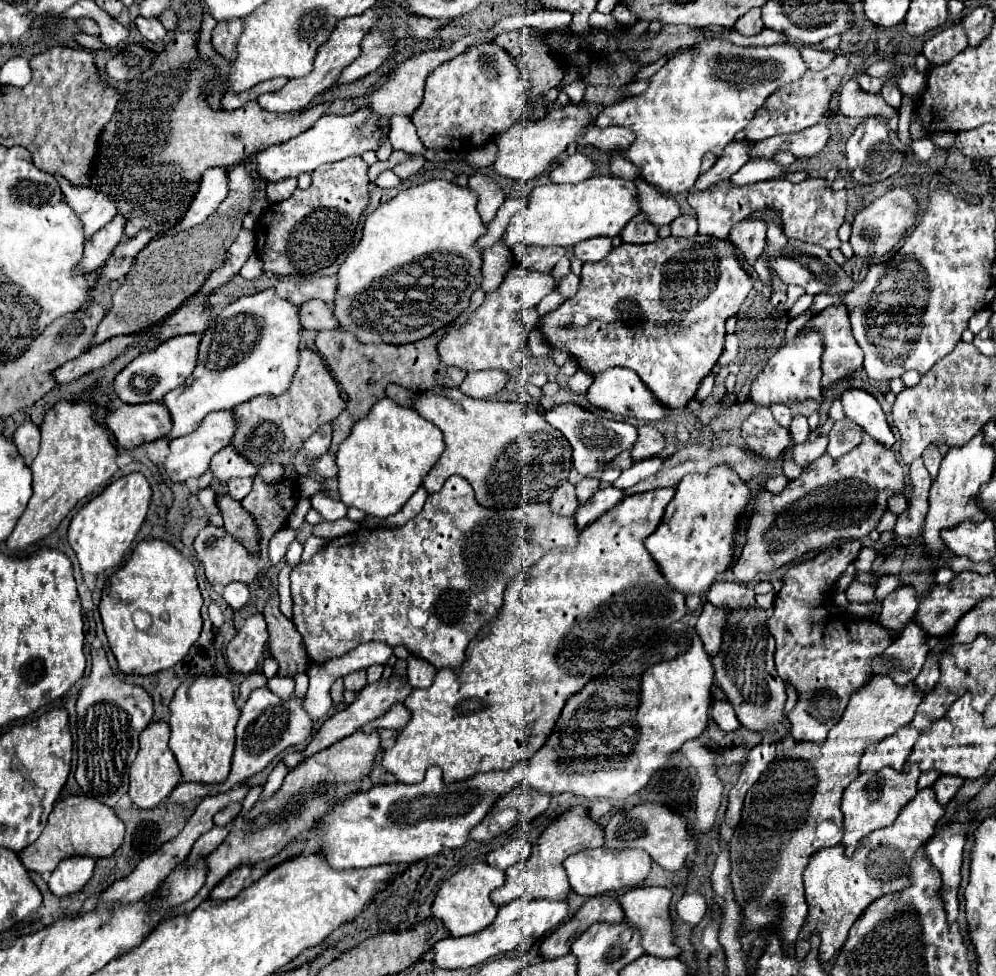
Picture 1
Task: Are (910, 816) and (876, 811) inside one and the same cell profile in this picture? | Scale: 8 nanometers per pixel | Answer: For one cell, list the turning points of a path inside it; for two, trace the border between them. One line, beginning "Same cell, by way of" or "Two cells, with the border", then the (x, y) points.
Two cells, with the border (858, 846), (873, 831), (893, 825), (894, 820), (900, 815), (902, 808), (916, 796), (919, 789)

